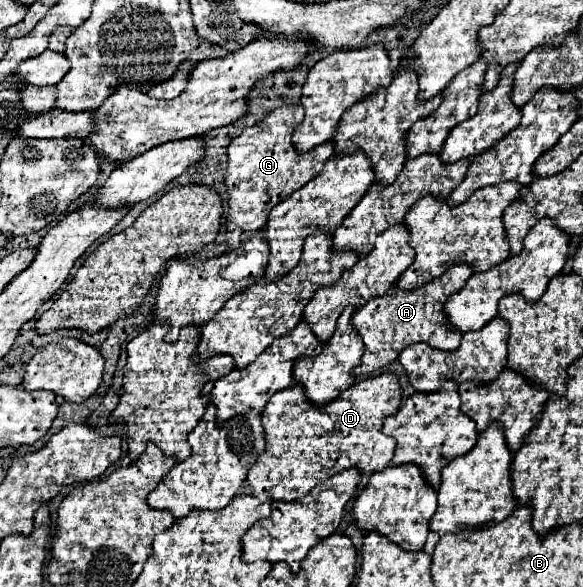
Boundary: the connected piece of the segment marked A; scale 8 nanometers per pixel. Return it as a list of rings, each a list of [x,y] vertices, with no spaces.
[[[456,264],[456,266],[450,266],[440,278],[416,290],[400,290],[394,284],[392,290],[388,290],[388,294],[380,298],[370,298],[368,304],[358,308],[352,316],[352,324],[364,340],[364,356],[352,372],[356,376],[372,374],[384,368],[386,364],[390,364],[392,360],[396,360],[398,354],[414,342],[426,342],[438,350],[456,350],[460,346],[462,332],[456,330],[456,326],[452,326],[450,320],[446,318],[444,302],[450,294],[458,292],[472,274],[474,274],[472,266]]]

